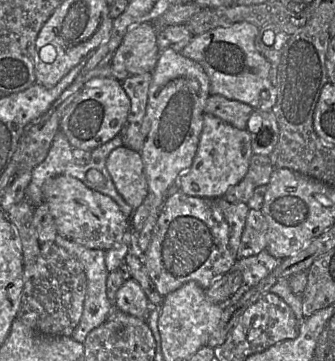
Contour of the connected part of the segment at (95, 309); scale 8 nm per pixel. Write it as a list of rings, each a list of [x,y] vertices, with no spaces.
[[[57,234],[54,242],[75,257],[82,265],[87,288],[83,305],[83,313],[79,324],[71,337],[83,343],[86,336],[107,320],[114,306],[106,294],[106,281],[109,271],[105,264],[106,251],[90,249]]]

